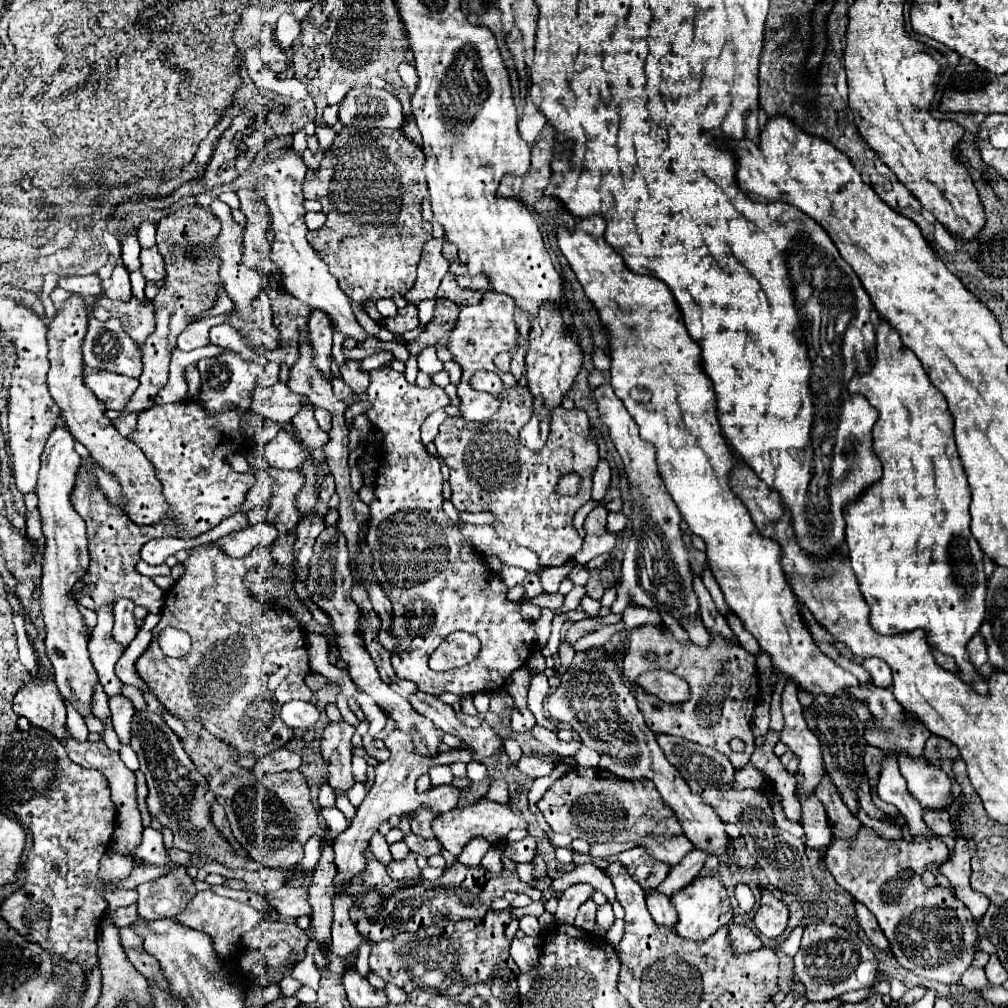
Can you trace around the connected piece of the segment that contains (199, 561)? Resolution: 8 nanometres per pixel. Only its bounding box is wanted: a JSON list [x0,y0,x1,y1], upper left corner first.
[136,544,312,756]

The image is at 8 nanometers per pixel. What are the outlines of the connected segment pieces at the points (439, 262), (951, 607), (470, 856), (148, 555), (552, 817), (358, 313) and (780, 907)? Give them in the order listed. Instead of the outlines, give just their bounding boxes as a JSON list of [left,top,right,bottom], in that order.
[[404,240,448,304],[844,322,988,694],[458,836,490,866],[142,538,192,564],[538,768,694,866],[350,299,381,338],[754,890,788,938]]

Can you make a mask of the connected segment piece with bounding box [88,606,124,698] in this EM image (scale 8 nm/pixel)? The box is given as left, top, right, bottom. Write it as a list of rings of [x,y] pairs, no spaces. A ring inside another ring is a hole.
[[[106,608],[98,610],[98,624],[90,636],[88,642],[88,650],[90,650],[90,660],[100,676],[100,684],[106,692],[108,698],[112,698],[114,694],[122,694],[122,682],[118,680],[118,676],[114,674],[114,666],[118,662],[118,658],[122,656],[124,648],[120,648],[114,640],[112,640],[112,624],[114,624],[114,616],[108,612]]]

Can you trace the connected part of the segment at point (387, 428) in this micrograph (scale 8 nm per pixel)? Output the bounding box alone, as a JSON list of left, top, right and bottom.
[366,366,534,696]

